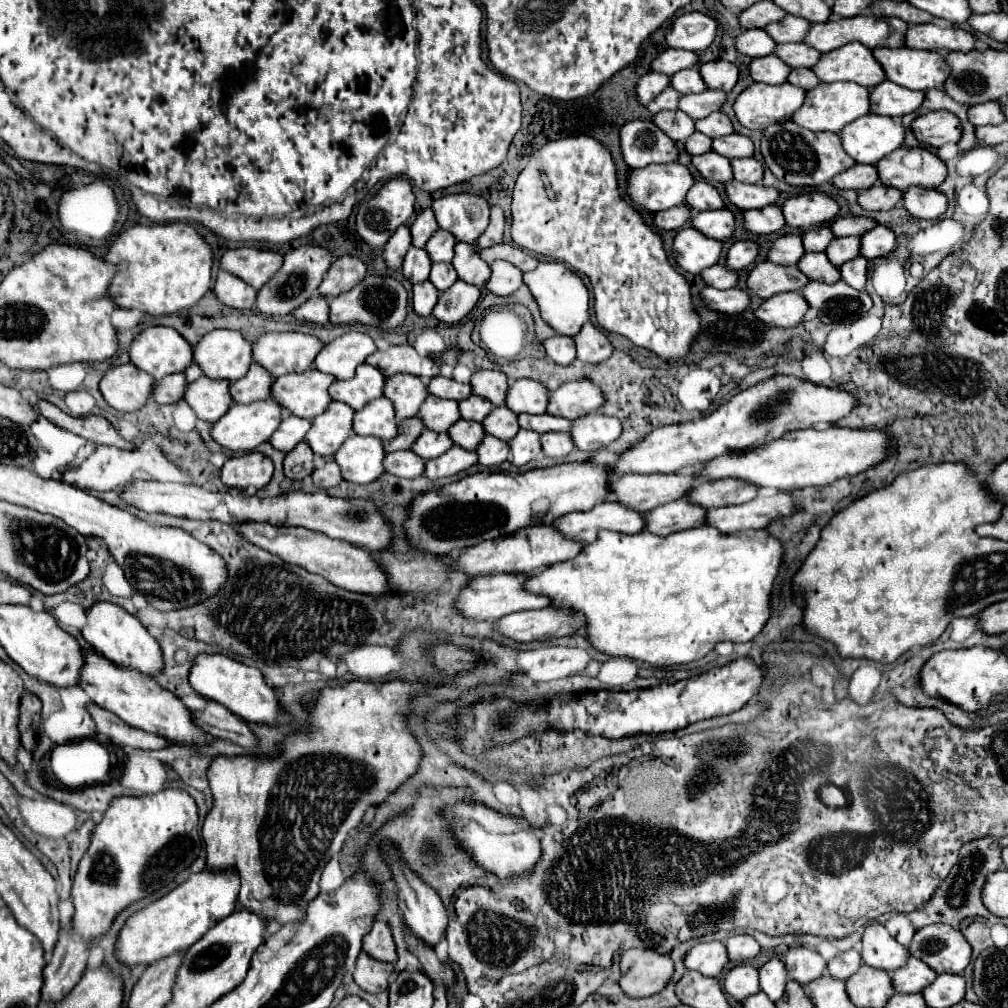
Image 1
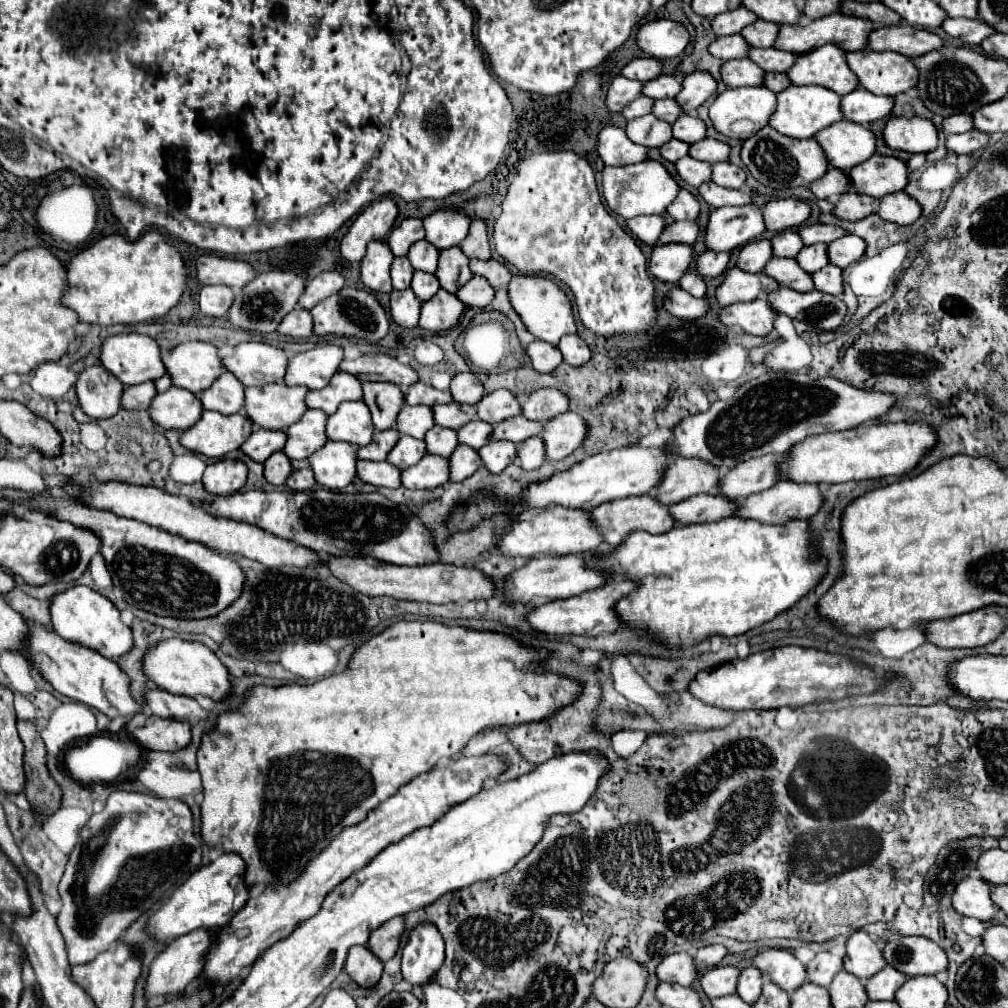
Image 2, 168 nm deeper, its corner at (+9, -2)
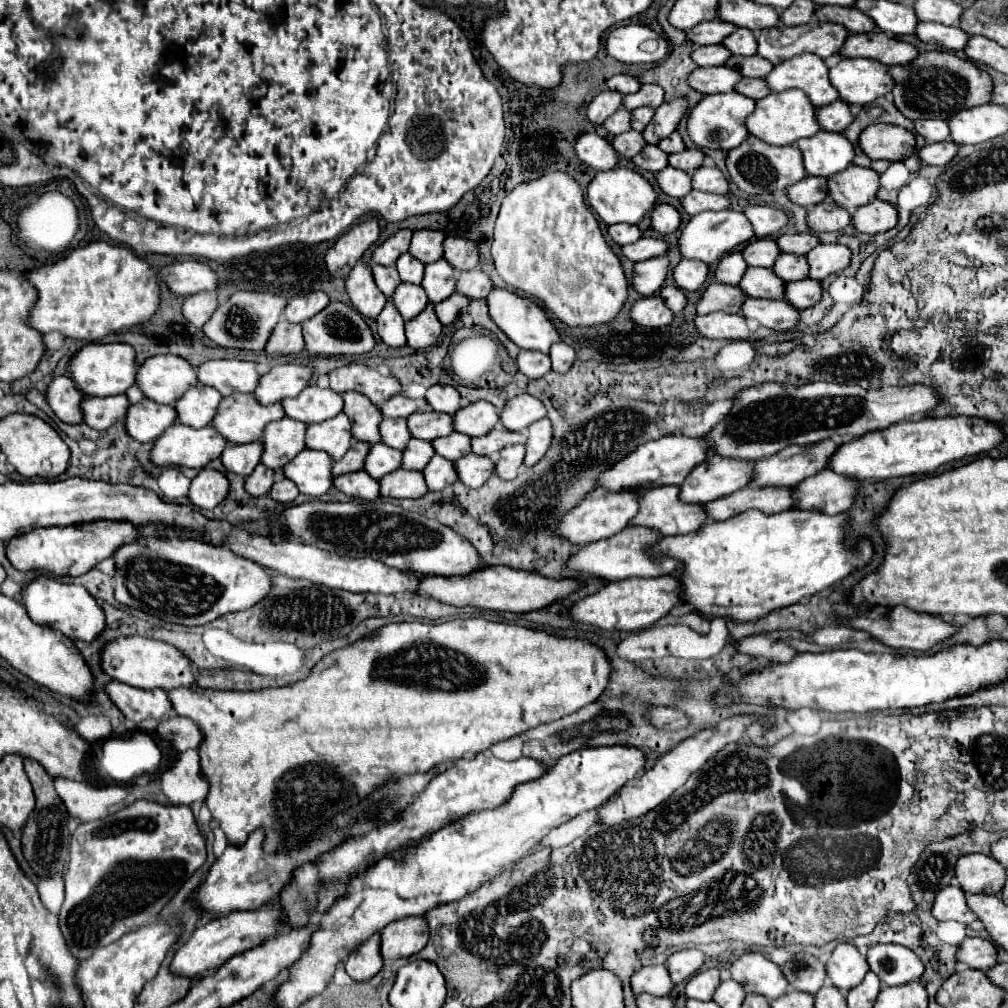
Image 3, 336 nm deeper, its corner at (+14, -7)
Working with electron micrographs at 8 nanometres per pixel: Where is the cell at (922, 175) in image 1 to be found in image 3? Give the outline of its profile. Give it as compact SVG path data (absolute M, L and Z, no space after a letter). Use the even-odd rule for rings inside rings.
M850 164L850 168L826 178L828 196L840 208L854 212L854 208L866 206L878 192L878 174L870 168Z

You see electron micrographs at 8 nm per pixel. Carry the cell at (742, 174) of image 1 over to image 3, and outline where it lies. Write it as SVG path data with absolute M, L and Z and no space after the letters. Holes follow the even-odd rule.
M700 166L692 174L692 188L700 192L712 192L712 194L726 194L728 192L728 180L716 166Z

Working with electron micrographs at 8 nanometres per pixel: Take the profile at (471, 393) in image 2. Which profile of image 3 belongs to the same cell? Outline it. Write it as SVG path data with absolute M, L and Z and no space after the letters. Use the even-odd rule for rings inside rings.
M436 384L436 386L428 388L424 398L432 406L432 410L436 410L436 412L454 414L460 408L460 394L452 386Z

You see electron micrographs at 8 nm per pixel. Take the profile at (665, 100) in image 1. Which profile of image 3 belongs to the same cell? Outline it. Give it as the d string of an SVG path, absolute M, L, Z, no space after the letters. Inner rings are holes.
M620 108L618 112L614 112L604 124L602 124L610 136L616 136L616 134L622 134L622 132L628 132L630 130L630 112Z

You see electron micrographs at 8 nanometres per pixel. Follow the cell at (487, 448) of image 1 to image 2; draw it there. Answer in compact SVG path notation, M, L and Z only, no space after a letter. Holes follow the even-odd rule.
M459 445L453 451L449 461L451 461L451 481L463 481L465 477L473 475L481 465L477 449L463 447L463 445Z

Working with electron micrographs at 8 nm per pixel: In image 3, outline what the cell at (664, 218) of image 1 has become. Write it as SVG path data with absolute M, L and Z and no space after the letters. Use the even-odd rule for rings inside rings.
M612 224L612 226L608 226L608 236L616 244L624 246L624 244L632 244L632 242L640 240L642 234L640 234L638 226L632 226L632 224Z

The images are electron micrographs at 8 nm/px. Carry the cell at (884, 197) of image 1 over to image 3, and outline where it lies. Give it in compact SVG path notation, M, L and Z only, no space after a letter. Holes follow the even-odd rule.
M824 200L808 208L806 224L812 232L840 232L848 228L850 222L852 222L850 212L834 206L830 200Z

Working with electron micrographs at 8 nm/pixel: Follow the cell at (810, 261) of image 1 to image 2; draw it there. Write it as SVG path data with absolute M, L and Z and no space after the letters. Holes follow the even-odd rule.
M773 257L767 267L763 269L767 275L771 275L773 279L779 281L779 285L785 285L789 289L795 291L813 291L813 283L811 283L811 273L803 271L799 267L799 263L795 263L795 259L783 259L783 257Z

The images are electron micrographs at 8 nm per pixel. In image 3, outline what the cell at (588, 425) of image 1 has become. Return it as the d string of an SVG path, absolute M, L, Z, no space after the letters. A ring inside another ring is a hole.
M542 418L534 424L528 426L528 442L526 446L526 456L524 456L524 466L534 466L550 448L552 442L552 424L548 418Z

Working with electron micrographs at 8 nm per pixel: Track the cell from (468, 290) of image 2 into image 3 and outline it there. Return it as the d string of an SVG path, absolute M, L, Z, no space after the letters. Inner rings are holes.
M454 292L450 298L446 298L440 304L436 304L434 312L436 312L440 324L444 324L444 326L452 324L456 320L456 316L460 316L460 312L464 312L468 308L468 302L470 300L466 296L460 296L458 292Z

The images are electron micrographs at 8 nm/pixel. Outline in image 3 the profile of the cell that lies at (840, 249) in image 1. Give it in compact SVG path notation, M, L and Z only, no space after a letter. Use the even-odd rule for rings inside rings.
M780 254L778 260L772 266L774 274L782 280L782 282L794 282L794 280L802 280L808 276L808 264L806 264L806 256L796 256L796 254Z

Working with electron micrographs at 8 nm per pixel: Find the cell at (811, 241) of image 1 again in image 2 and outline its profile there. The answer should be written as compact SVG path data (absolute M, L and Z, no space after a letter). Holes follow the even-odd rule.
M797 231L777 233L771 239L771 243L773 243L773 253L777 257L795 257L805 247L805 243L803 243L803 239L799 239L799 233Z

